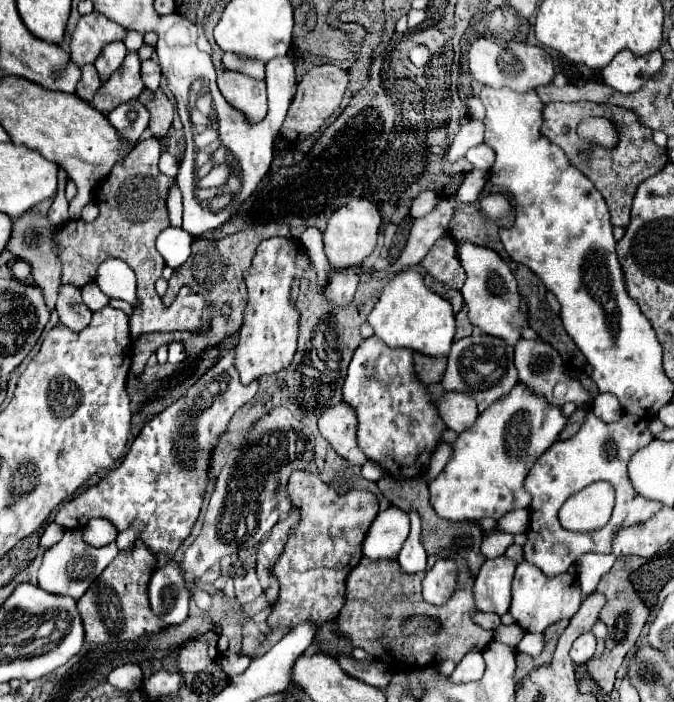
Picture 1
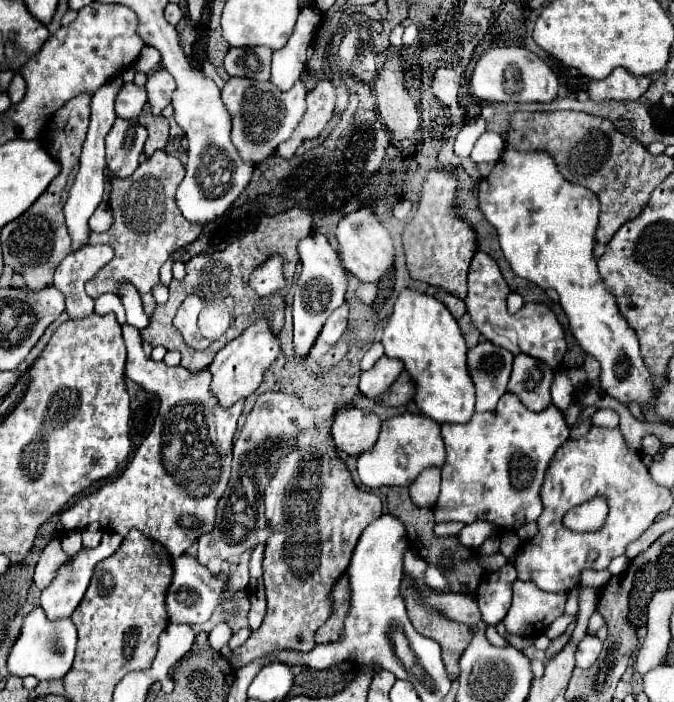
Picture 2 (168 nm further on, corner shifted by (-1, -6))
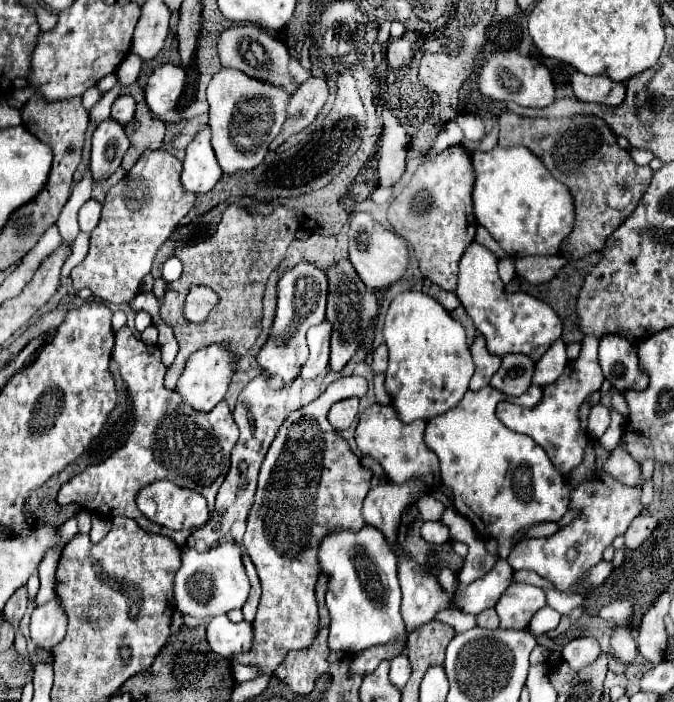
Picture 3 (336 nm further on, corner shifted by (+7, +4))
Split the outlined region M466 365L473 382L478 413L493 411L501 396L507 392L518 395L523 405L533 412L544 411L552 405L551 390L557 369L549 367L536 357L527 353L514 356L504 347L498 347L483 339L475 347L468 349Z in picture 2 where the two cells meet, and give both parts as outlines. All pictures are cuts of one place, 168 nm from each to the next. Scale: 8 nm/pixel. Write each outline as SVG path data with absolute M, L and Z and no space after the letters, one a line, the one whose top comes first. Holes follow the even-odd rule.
M484 339L478 345L475 345L475 347L468 349L466 365L474 386L476 412L493 411L501 396L508 392L513 361L514 355L510 351Z
M519 353L514 356L508 393L518 395L523 405L529 410L533 412L544 411L552 405L551 390L555 380L555 372L557 369L549 367L544 361L527 355L527 353Z

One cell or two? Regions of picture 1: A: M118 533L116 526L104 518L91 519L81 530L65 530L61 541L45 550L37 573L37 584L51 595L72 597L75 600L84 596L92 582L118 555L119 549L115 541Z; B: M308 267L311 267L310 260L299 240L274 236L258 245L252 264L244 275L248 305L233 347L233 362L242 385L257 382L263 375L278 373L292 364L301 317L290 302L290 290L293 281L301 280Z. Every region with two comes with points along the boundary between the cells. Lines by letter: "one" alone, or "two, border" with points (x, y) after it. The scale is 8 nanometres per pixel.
A: two, border (81, 530), (80, 535), (82, 538), (93, 546), (104, 546), (114, 541)
B: one

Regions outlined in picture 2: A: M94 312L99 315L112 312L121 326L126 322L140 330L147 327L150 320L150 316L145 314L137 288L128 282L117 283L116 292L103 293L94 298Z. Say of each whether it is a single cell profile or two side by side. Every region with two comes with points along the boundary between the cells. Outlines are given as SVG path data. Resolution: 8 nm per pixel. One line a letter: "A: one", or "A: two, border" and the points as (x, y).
A: two, border (116, 292), (124, 309), (126, 321)

